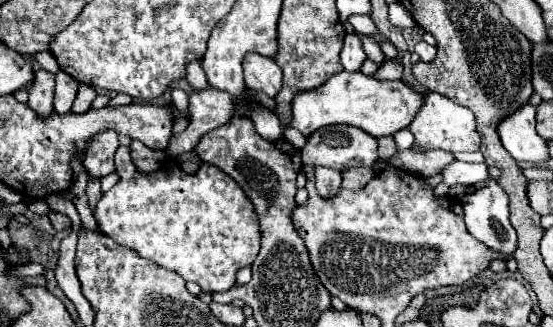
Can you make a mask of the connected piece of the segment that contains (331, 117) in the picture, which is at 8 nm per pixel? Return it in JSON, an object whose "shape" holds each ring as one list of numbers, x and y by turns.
{"shape":[[339,72,323,86,295,96,291,126,305,136,311,136,321,126,351,124,381,138,407,128,421,106,423,94,403,80,377,80,375,76,365,76,361,72]]}

